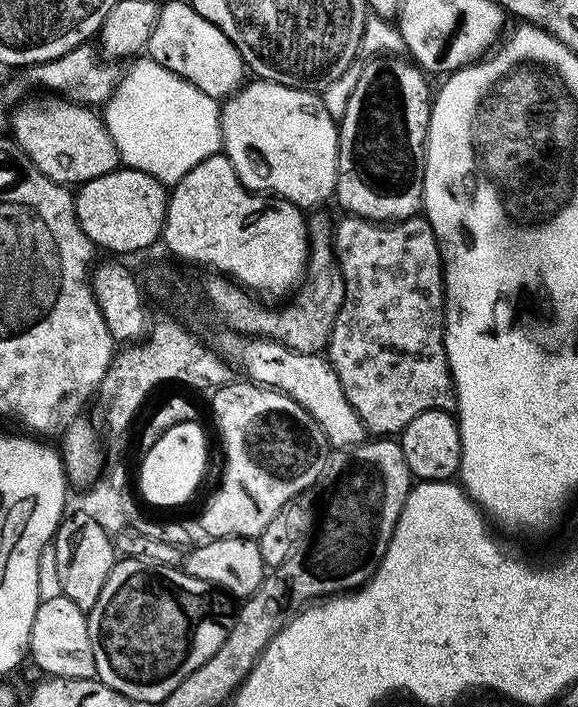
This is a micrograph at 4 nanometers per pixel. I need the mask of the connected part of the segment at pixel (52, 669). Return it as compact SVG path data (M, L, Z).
M60 595L49 601L40 601L34 614L30 656L36 659L37 666L48 676L87 680L95 677L94 650L90 650L88 618L85 612L74 606L74 602L70 602L70 598Z

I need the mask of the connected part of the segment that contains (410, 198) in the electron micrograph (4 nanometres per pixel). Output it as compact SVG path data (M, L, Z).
M380 54L369 59L368 65L360 72L360 77L355 78L351 85L349 101L346 102L345 114L338 121L338 135L340 145L336 155L336 190L334 193L335 203L340 203L344 207L345 213L361 216L367 220L377 222L395 222L398 220L409 220L411 216L417 215L421 211L424 202L424 147L428 141L428 123L432 113L432 102L434 99L433 89L428 89L429 77L411 59L403 58L399 60L396 54Z

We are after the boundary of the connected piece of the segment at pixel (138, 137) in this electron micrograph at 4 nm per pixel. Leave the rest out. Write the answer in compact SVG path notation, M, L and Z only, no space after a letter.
M151 58L140 59L135 61L137 64L129 72L125 71L121 75L112 97L103 105L103 122L109 130L114 146L117 147L121 161L127 167L142 170L161 180L165 186L175 186L188 171L198 166L198 162L221 151L220 108L217 101L202 94L202 90L198 90L178 74L166 70Z

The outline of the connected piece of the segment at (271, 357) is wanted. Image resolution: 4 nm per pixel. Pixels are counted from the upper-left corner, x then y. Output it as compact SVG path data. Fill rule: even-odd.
M252 338L237 350L240 368L248 372L247 379L251 383L265 388L273 388L286 393L298 406L302 406L314 418L314 422L322 430L333 449L352 448L355 444L362 444L366 439L366 429L362 418L350 406L346 392L342 390L342 382L338 382L338 374L334 374L334 366L328 361L327 355L319 352L299 352L287 348L276 340Z

